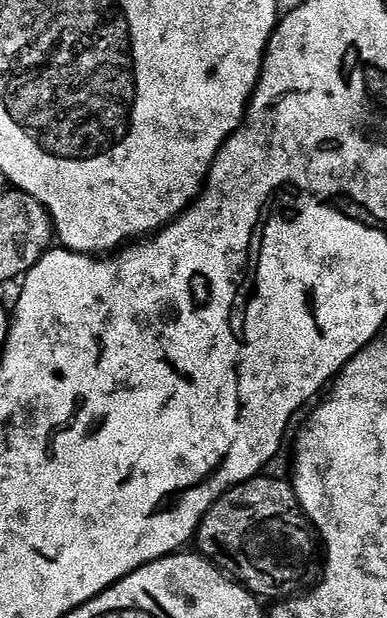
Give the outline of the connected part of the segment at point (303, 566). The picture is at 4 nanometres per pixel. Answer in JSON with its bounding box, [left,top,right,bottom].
[193,476,321,600]

